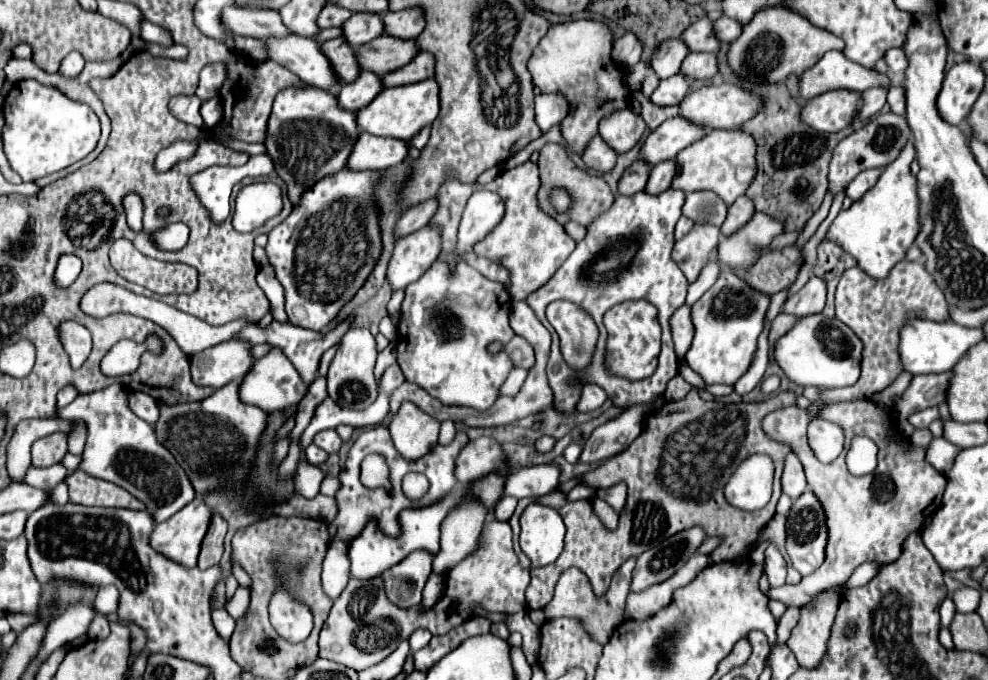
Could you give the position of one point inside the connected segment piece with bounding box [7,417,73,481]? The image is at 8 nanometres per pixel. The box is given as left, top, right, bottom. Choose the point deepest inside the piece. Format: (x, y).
(18, 457)

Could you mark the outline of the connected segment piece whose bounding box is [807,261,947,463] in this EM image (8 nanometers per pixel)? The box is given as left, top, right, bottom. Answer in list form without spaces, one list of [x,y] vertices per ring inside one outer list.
[[[899,261],[893,267],[893,273],[889,273],[889,277],[885,279],[869,277],[859,265],[847,269],[835,291],[835,311],[837,319],[849,325],[855,331],[855,335],[863,341],[863,361],[861,361],[861,377],[855,385],[845,389],[823,391],[819,399],[815,399],[807,407],[807,413],[811,417],[811,423],[807,427],[807,437],[815,457],[821,463],[833,461],[843,451],[841,427],[825,425],[825,421],[819,417],[823,407],[841,401],[871,399],[871,395],[883,391],[903,371],[897,355],[897,333],[907,319],[919,317],[931,321],[947,321],[947,301],[943,297],[943,291],[935,285],[933,277],[925,271],[923,261]]]

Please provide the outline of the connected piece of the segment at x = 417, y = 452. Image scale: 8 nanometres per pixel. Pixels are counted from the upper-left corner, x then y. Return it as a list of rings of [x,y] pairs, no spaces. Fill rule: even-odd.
[[[403,401],[389,421],[389,433],[395,449],[405,459],[419,459],[437,445],[439,421],[417,409],[411,401]]]

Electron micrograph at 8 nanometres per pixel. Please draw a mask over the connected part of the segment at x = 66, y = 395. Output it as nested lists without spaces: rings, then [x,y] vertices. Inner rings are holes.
[[[65,385],[65,387],[57,393],[57,405],[59,405],[59,407],[69,405],[77,395],[79,395],[79,393],[77,393],[77,389],[75,389],[73,385]]]

